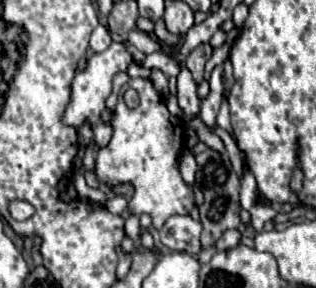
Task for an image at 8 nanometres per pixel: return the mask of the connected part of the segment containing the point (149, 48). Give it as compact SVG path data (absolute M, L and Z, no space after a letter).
M131 30L129 34L127 34L127 38L129 38L129 42L137 48L137 50L141 50L141 52L147 52L147 54L151 54L151 52L159 52L163 46L161 46L161 42L155 38L155 36L151 36L151 34L147 34L147 32L143 32L143 30Z

